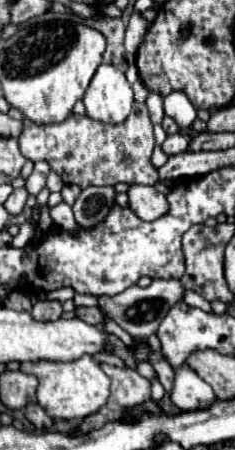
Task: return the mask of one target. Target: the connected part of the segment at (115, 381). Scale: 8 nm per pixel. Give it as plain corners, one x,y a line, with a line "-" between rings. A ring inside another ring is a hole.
102,363
100,367
112,381
110,399
98,413
86,417
78,425
78,431
94,431
114,419
132,419
130,409
138,407
150,399
150,381
144,379
138,371
128,369
128,367
118,369
118,367
112,367
106,363

